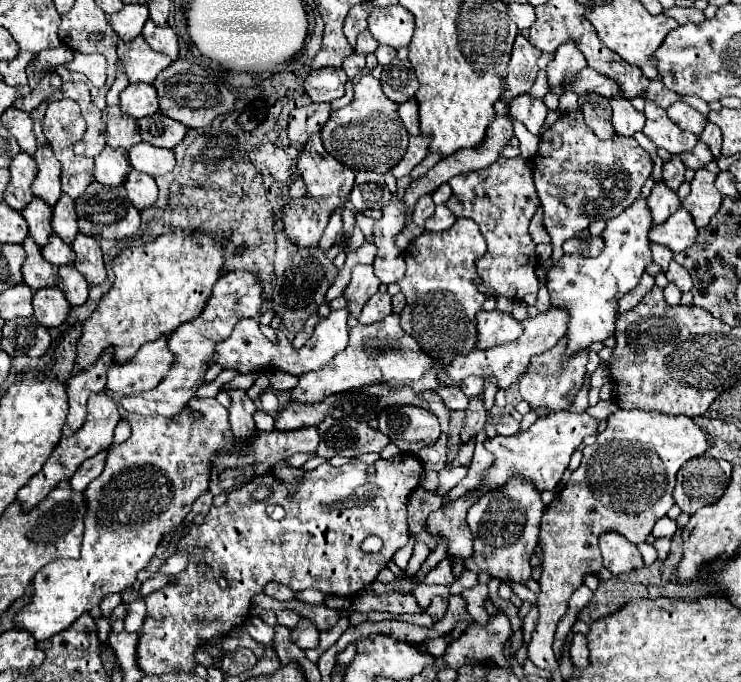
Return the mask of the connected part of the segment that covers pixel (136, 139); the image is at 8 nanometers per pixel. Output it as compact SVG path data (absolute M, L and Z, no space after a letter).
M105 107L103 109L103 123L107 127L105 133L107 133L109 147L129 149L129 147L141 143L137 121L131 115L125 115L119 107Z

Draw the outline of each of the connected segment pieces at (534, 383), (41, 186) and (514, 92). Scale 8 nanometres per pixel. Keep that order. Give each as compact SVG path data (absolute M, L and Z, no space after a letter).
M563 337L549 351L535 355L535 359L531 359L531 363L529 363L529 369L523 373L523 377L519 381L519 393L521 393L521 399L531 405L531 409L543 407L547 411L561 411L573 403L573 399L565 399L565 397L573 397L579 393L579 389L583 385L585 365L587 365L587 351L575 353L567 361L563 361L561 357L565 355L565 345L567 345L567 339Z
M47 99L35 107L35 111L29 113L31 121L33 121L33 131L37 137L37 153L33 155L39 167L39 173L33 181L33 195L47 201L51 207L57 203L57 199L61 197L61 165L55 159L55 155L51 153L51 147L41 131L41 117L45 115L45 107L47 107Z
M521 33L515 39L509 69L507 69L507 91L505 97L517 97L523 93L529 93L535 77L537 77L537 59L541 51L533 47Z

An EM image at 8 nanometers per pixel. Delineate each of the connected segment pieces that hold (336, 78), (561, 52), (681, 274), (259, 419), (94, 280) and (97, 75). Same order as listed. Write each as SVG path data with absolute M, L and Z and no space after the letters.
M325 67L305 77L305 91L315 103L331 103L345 95L345 83L347 75L341 67Z
M563 43L557 49L553 61L549 61L547 65L549 91L561 97L565 91L565 81L571 81L583 67L587 67L587 61L579 47L573 43Z
M671 261L669 271L667 271L665 275L667 275L667 279L669 279L669 281L673 281L673 283L681 289L681 293L687 293L687 291L693 287L693 281L691 281L689 271L687 271L683 265L675 263L675 261Z
M255 411L255 423L257 423L257 429L261 429L261 431L275 429L273 427L273 417L269 413L265 413L265 411Z
M79 233L71 247L75 251L75 267L79 273L83 273L87 283L89 285L103 283L107 279L107 271L103 265L103 253L97 239Z
M75 53L75 59L73 59L71 63L67 63L65 67L67 67L69 71L83 73L95 87L103 87L103 85L105 85L107 61L105 61L103 55L99 55L99 53L91 53L91 55Z

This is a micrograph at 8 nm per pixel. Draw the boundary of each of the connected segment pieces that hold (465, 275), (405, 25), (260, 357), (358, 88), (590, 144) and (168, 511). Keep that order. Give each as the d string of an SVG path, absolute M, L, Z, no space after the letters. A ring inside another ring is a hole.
M459 217L447 231L419 235L405 249L407 273L399 281L405 295L401 327L435 359L449 361L453 355L469 353L477 345L475 313L481 311L483 301L489 297L477 291L481 279L475 271L475 259L483 257L485 251L487 243L479 227L465 217Z
M401 5L375 7L367 17L367 23L369 33L375 37L375 41L379 45L389 45L393 49L407 47L415 31L413 15Z
M337 309L337 311L331 311L331 315L317 323L313 335L309 337L309 341L299 349L295 351L291 341L281 333L277 331L277 337L279 337L279 343L273 345L259 329L259 323L255 319L243 319L243 323L237 323L235 325L235 331L215 347L215 359L219 365L223 365L225 369L233 367L237 369L239 373L249 373L253 371L257 365L269 365L269 367L279 367L281 371L287 371L287 373L295 373L295 375L301 375L301 373L307 373L307 371L315 371L315 369L321 369L323 365L327 365L339 351L343 351L347 347L347 315L349 311L347 309Z
M361 75L359 83L355 85L355 97L353 101L335 111L325 127L321 129L321 139L325 149L345 167L351 167L353 171L375 171L375 173L387 173L391 167L395 167L401 157L407 151L407 129L403 127L397 107L387 95L381 91L381 83L373 75Z
M579 111L559 115L559 119L541 133L539 151L531 163L535 191L543 209L543 227L553 245L553 257L536 269L536 276L543 283L549 265L563 255L561 245L567 239L577 237L589 223L599 219L607 221L625 211L639 197L641 187L653 169L651 155L639 147L633 137L615 135L609 141L601 141L585 125Z
M191 399L191 403L175 417L139 417L125 415L131 425L131 437L121 445L111 445L103 473L93 479L83 491L87 499L85 531L81 543L81 557L77 559L55 559L35 575L33 595L29 603L15 615L15 627L29 631L35 641L47 641L53 635L65 631L79 615L99 605L109 593L121 593L131 587L137 573L147 567L155 549L165 533L173 531L191 511L193 501L209 487L211 455L231 445L231 427L227 421L227 409L217 399ZM191 409L199 411L201 419L191 419Z

